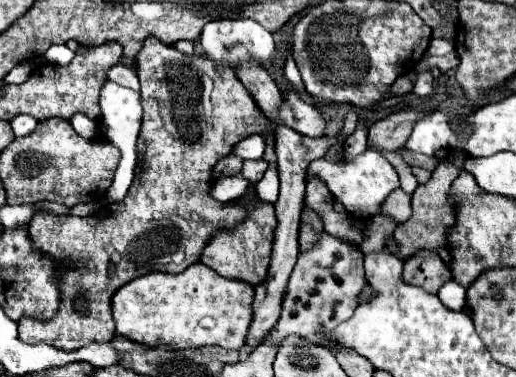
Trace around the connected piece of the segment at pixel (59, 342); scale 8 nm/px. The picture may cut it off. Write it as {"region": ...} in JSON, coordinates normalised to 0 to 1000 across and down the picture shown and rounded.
{"region":[[[285,103],[277,135],[269,135],[266,199],[273,215],[281,310],[266,374],[262,475],[242,528],[215,538],[196,576],[99,570],[91,560],[76,560],[72,570],[64,570],[56,592],[56,618],[68,650],[118,698],[122,793],[107,851],[68,857],[68,846],[45,846],[45,857],[37,857],[37,899],[45,910],[91,905],[110,926],[149,931],[153,920],[165,920],[172,910],[215,905],[223,894],[223,857],[211,804],[234,756],[293,719],[316,719],[316,724],[359,719],[366,703],[390,687],[393,655],[409,639],[417,618],[459,602],[483,570],[479,560],[490,554],[490,538],[502,533],[490,496],[486,512],[448,538],[428,538],[409,517],[413,480],[421,480],[421,469],[413,464],[417,432],[440,416],[467,369],[502,353],[510,337],[529,337],[502,294],[483,241],[459,210],[459,199],[452,188],[424,194],[417,183],[417,167],[409,167],[401,151],[351,146],[339,125],[324,125],[304,103]]]}

